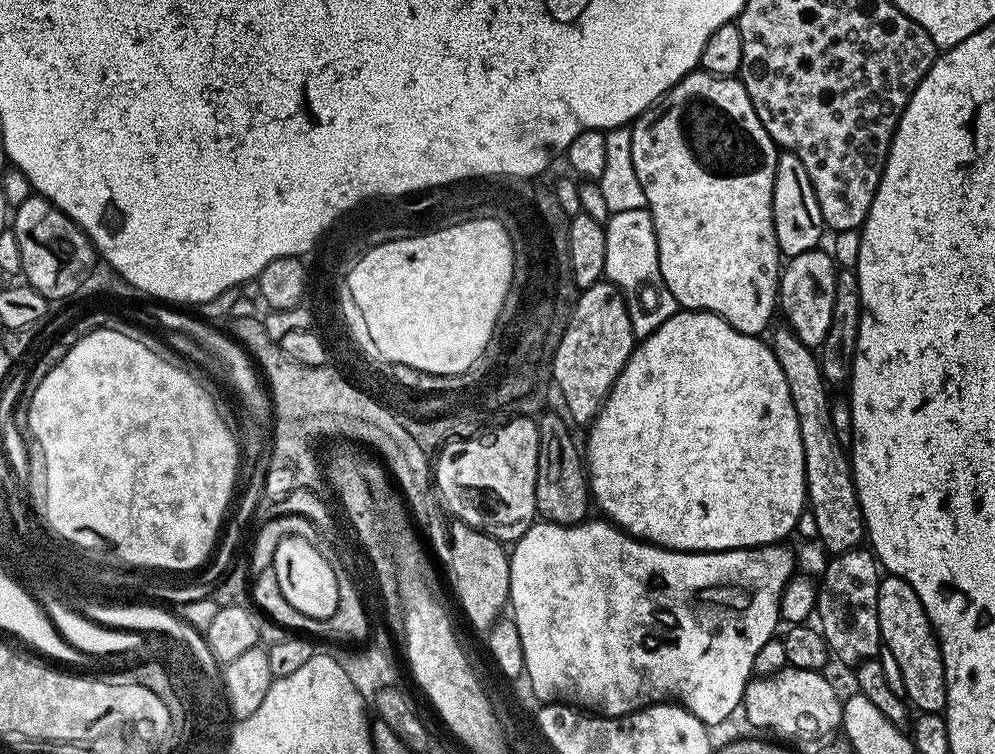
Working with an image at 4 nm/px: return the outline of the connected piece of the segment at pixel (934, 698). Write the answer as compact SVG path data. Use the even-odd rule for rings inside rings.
M888 574L881 579L878 586L878 626L883 647L894 654L898 670L902 670L907 703L920 714L943 713L948 706L948 687L940 642L936 639L918 594L902 578Z

